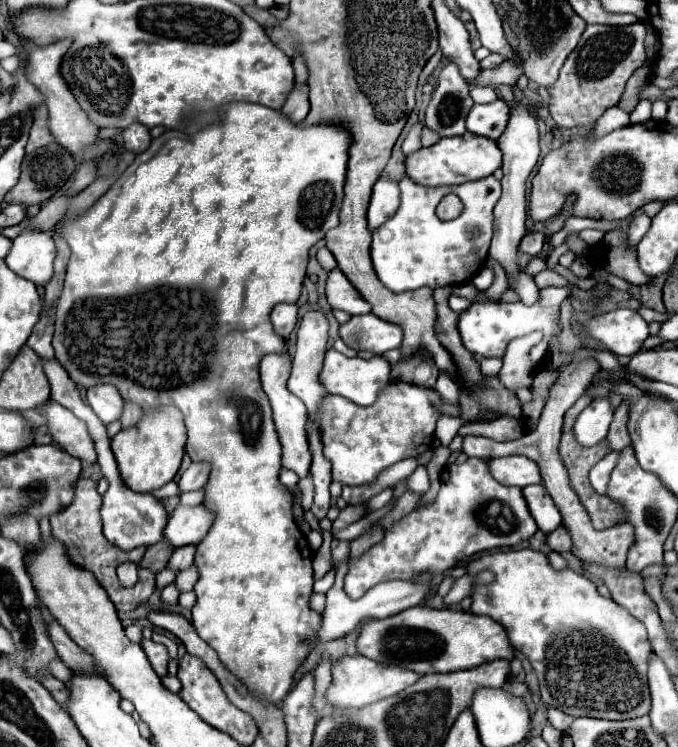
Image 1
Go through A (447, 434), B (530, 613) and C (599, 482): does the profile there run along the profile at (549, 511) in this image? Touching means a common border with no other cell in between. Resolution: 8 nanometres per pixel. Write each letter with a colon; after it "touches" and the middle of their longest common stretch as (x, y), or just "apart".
A: apart
B: apart
C: apart

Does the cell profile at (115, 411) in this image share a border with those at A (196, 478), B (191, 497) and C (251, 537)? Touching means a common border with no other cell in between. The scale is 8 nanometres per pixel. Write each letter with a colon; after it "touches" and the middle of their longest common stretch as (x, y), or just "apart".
A: apart
B: apart
C: touches (109, 384)

